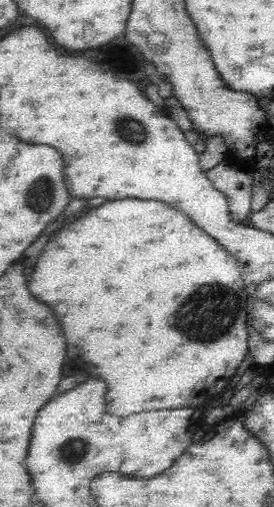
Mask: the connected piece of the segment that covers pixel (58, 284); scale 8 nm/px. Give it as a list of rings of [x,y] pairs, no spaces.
[[[123,198],[115,202],[105,202],[99,208],[91,210],[87,216],[79,218],[77,222],[65,226],[59,230],[45,246],[33,276],[29,278],[29,292],[39,298],[41,302],[49,304],[59,318],[63,332],[67,334],[67,348],[69,358],[91,372],[91,376],[103,378],[109,382],[109,412],[119,416],[139,414],[139,412],[151,412],[151,410],[177,410],[177,408],[189,408],[189,406],[206,406],[227,386],[227,382],[233,378],[245,356],[250,353],[249,333],[247,332],[247,302],[249,295],[246,292],[244,280],[238,267],[238,261],[227,252],[227,249],[213,240],[209,234],[205,234],[199,226],[195,226],[185,214],[171,208],[160,200],[139,200],[139,198]]]

